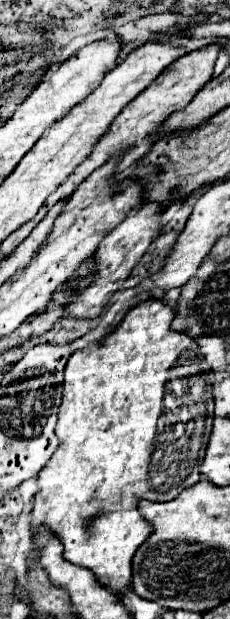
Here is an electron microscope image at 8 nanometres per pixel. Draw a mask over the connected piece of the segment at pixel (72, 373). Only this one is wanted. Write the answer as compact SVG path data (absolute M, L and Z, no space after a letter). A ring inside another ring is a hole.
M145 300L141 304L137 304L135 308L131 308L127 312L127 316L123 318L123 322L119 324L119 328L111 334L107 334L107 338L101 342L89 342L89 346L73 352L73 356L67 362L65 368L65 384L63 384L63 402L59 408L59 420L57 420L57 436L61 438L61 446L57 448L57 452L53 454L53 458L47 462L47 466L39 472L37 476L37 494L33 498L33 508L31 508L31 534L37 534L39 526L45 526L47 530L53 532L53 536L57 536L63 546L65 546L65 560L89 568L95 578L99 580L99 584L105 584L105 588L109 588L115 596L123 596L125 590L131 590L131 560L133 554L137 552L137 548L147 540L147 536L151 536L153 528L149 522L144 519L138 511L139 500L151 500L151 502L167 502L177 498L185 488L193 486L199 482L201 478L201 464L203 464L203 456L205 456L205 446L209 442L209 434L211 434L211 424L213 418L195 418L195 420L169 420L167 418L167 408L163 406L163 394L165 394L165 372L169 368L175 366L175 362L187 352L187 356L195 356L197 352L197 342L191 340L185 332L173 332L171 330L171 322L173 322L173 310L169 306L165 306L161 300ZM157 422L161 426L161 422L165 422L165 430L161 434L157 434Z

